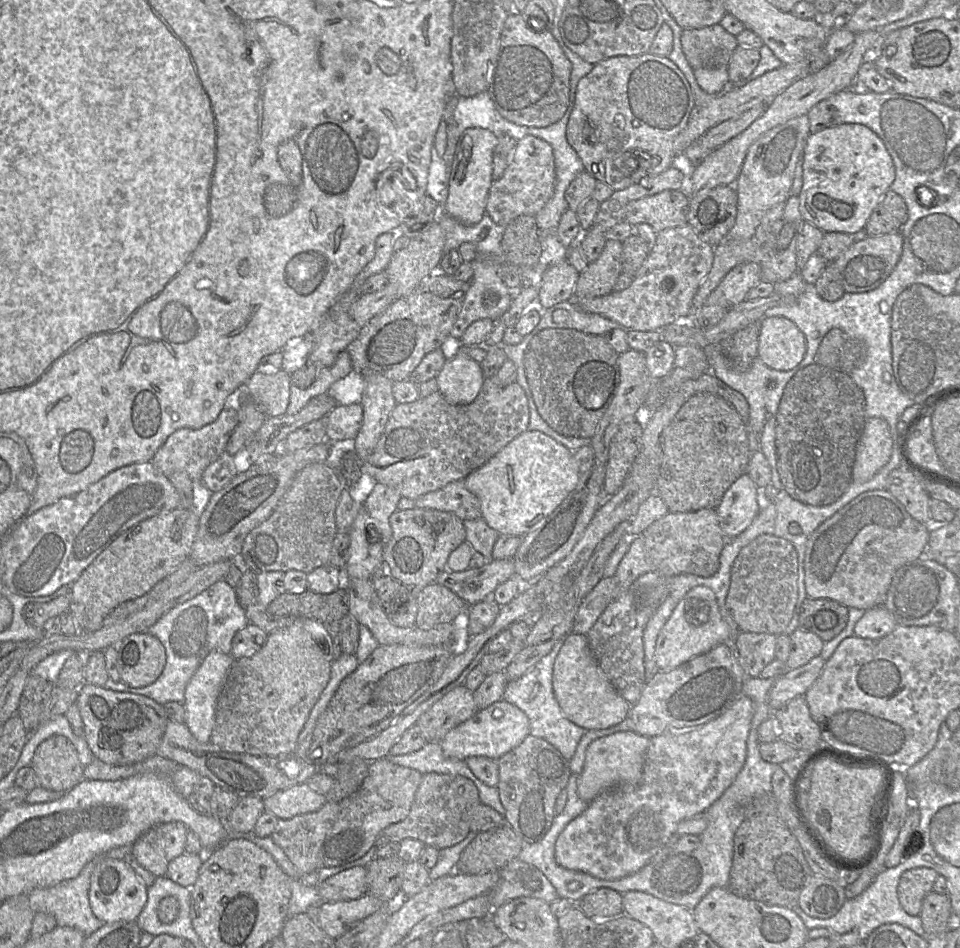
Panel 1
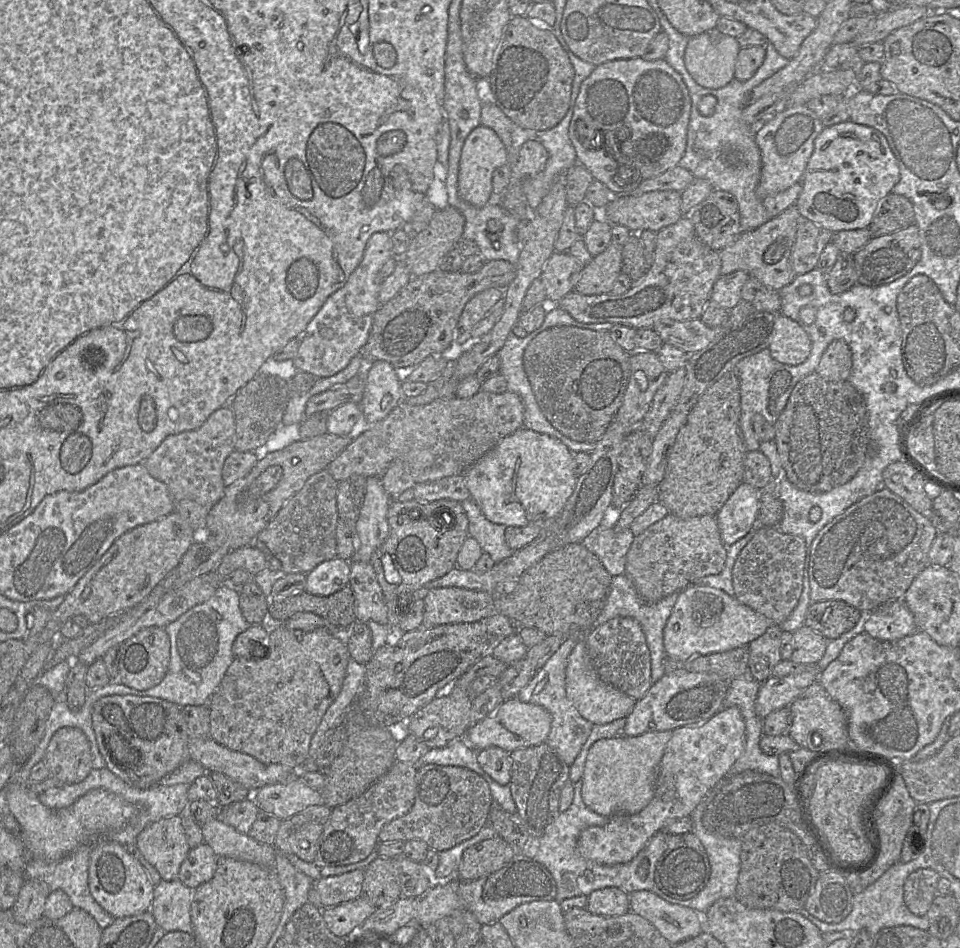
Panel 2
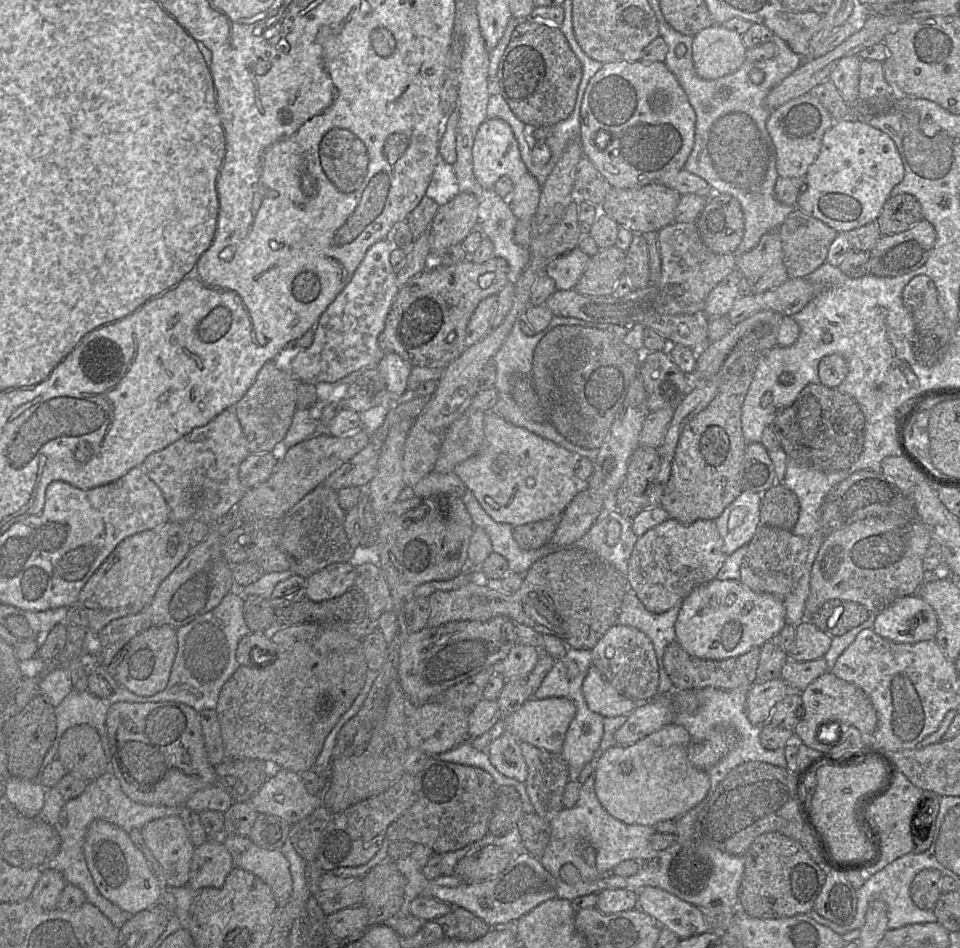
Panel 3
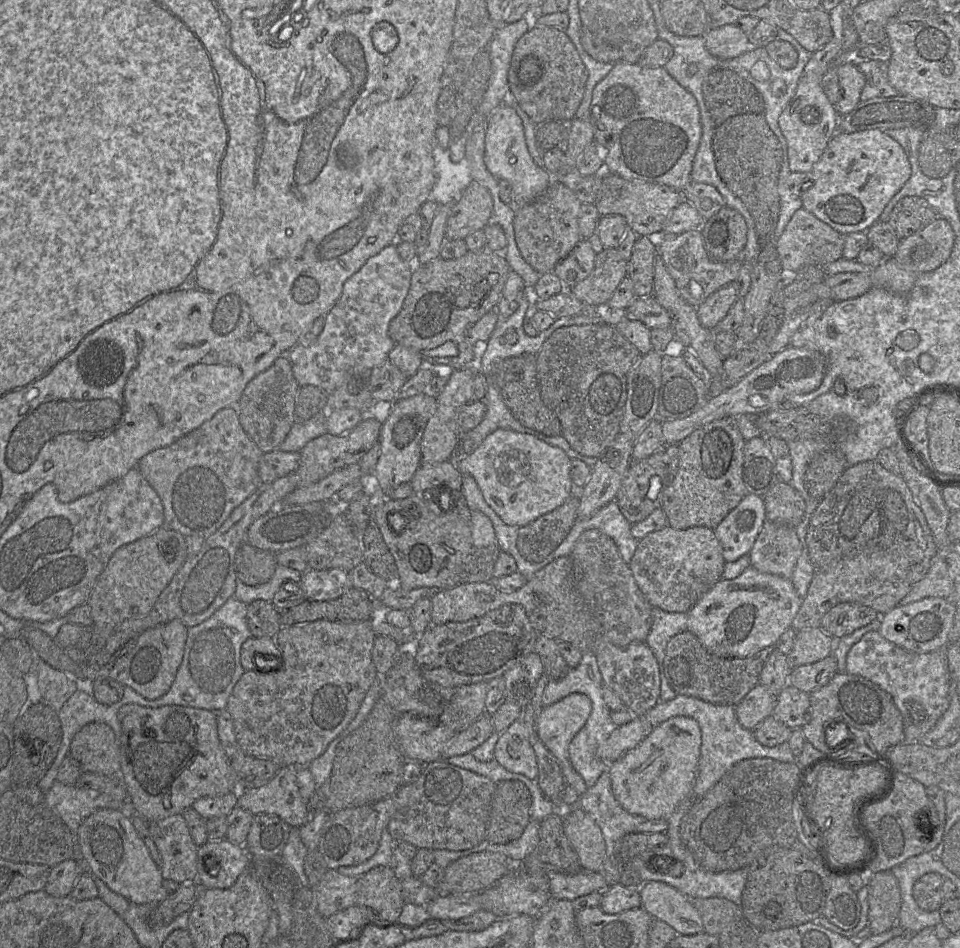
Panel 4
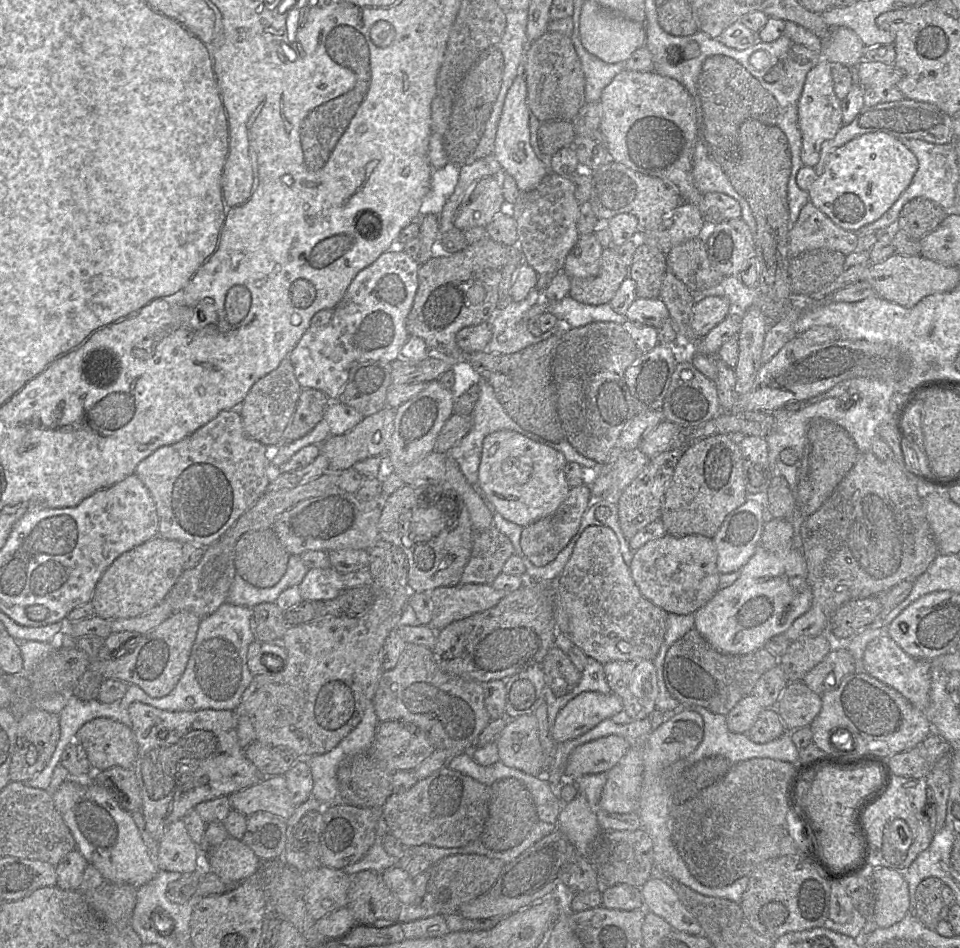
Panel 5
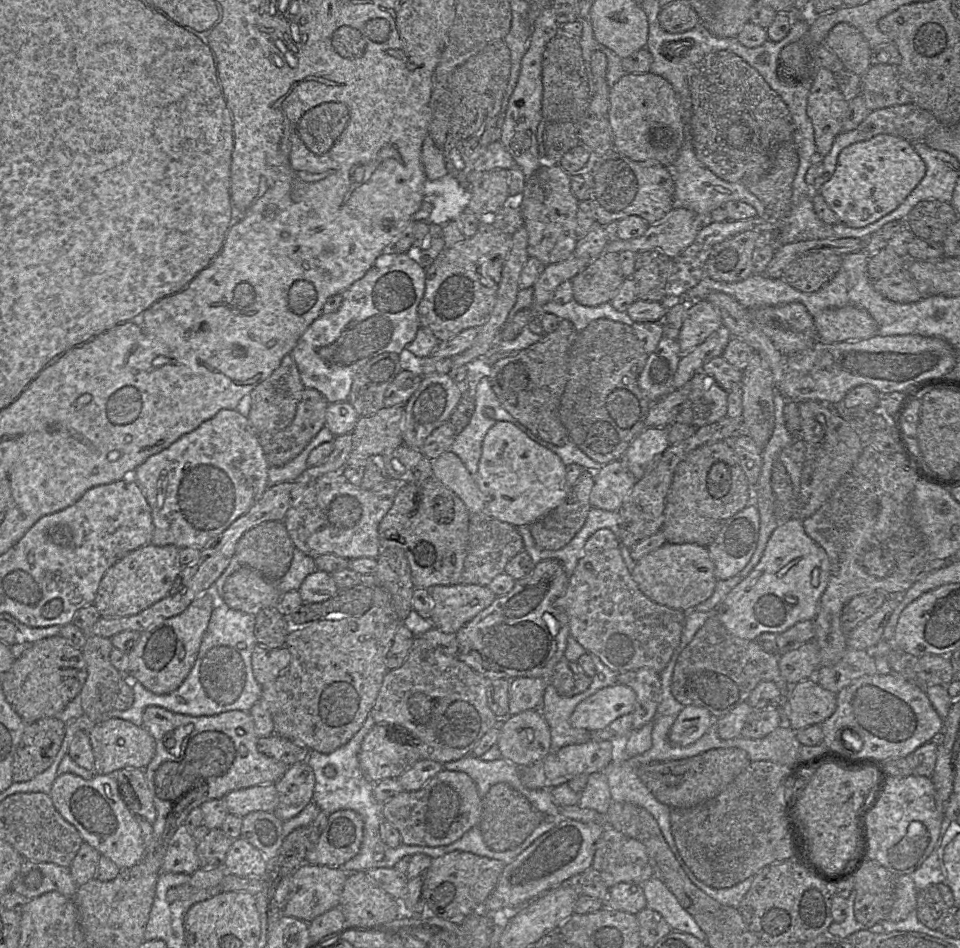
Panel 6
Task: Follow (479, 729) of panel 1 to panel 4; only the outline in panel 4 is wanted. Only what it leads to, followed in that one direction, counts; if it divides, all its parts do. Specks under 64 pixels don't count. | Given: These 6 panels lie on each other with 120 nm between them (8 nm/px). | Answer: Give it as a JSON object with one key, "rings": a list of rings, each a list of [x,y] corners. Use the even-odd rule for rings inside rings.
{"rings":[[[572,693],[561,700],[542,708],[537,720],[537,734],[546,748],[556,758],[567,785],[575,789],[579,796],[587,790],[583,778],[575,771],[569,759],[569,744],[585,725],[592,710],[590,698],[582,693]]]}

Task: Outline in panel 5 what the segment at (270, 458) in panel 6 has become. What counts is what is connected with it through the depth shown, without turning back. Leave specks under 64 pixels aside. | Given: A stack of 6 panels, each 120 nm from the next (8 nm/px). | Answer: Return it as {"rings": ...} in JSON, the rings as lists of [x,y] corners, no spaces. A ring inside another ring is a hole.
{"rings":[[[314,388],[302,389],[295,412],[282,435],[281,444],[293,442],[309,433],[324,419],[330,403],[324,392]]]}

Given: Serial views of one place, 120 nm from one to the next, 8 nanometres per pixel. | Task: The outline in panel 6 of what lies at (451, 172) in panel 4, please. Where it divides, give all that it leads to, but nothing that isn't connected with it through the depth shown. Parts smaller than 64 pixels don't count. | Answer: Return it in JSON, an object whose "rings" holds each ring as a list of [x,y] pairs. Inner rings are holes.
{"rings":[[[446,174],[437,180],[426,180],[424,186],[423,201],[430,203],[433,209],[427,221],[430,225],[443,226],[450,221],[458,221],[459,216],[465,210],[468,210],[468,204],[471,199],[471,192],[467,186],[461,185],[450,174]]]}

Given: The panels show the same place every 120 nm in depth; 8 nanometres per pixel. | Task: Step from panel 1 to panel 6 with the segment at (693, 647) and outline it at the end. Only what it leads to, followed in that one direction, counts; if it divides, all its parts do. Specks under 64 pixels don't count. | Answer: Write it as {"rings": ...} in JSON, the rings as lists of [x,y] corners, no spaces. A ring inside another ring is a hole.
{"rings":[[[791,518],[779,522],[757,565],[723,598],[714,611],[734,636],[754,641],[762,633],[780,634],[798,622],[815,618],[819,600],[830,578],[830,561],[825,550],[806,534],[802,520]]]}

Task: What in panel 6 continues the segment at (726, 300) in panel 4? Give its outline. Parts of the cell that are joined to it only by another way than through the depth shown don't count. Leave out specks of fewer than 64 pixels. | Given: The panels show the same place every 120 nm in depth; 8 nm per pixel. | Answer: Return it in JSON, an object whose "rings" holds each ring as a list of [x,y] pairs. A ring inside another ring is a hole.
{"rings":[[[706,300],[691,302],[676,339],[680,346],[681,356],[683,353],[689,353],[721,328],[721,316],[715,306]]]}

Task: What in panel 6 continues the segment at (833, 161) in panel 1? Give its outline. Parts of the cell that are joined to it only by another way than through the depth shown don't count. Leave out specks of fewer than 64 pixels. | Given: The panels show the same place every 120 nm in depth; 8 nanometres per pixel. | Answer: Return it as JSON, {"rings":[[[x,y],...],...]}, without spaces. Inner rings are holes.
{"rings":[[[880,134],[844,148],[832,177],[819,189],[840,222],[851,228],[870,225],[898,208],[926,174],[926,164],[905,139]]]}

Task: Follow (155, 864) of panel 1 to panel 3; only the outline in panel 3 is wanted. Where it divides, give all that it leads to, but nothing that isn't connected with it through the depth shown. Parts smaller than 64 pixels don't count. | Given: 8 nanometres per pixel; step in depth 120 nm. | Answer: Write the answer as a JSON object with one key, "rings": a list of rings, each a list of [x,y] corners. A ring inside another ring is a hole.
{"rings":[[[181,817],[152,820],[141,828],[146,846],[162,868],[162,882],[170,887],[187,886],[195,846]]]}

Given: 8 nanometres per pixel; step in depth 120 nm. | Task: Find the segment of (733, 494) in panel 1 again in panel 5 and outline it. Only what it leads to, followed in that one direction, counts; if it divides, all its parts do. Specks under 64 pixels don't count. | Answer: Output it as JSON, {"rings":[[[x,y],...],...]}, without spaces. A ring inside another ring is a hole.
{"rings":[[[764,494],[748,495],[748,499],[741,506],[725,517],[719,530],[712,538],[717,549],[717,569],[720,574],[734,572],[743,568],[747,561],[753,556],[759,545],[765,522],[768,519],[774,519],[767,517],[766,508],[763,504],[763,496]]]}

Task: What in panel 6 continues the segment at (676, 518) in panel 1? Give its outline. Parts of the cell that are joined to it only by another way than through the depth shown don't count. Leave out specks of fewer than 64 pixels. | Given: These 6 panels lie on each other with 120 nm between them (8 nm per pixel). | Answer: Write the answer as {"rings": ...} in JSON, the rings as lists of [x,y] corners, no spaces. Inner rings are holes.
{"rings":[[[664,543],[640,558],[631,575],[638,588],[649,599],[684,612],[693,610],[696,605],[707,600],[717,582],[714,563],[707,547],[694,543]]]}

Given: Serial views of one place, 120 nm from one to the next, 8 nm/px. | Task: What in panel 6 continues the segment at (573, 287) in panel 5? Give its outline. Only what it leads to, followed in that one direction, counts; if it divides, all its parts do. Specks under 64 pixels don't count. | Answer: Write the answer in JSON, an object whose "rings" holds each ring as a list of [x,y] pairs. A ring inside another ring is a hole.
{"rings":[[[603,252],[570,280],[573,300],[584,306],[610,303],[624,279],[619,253]]]}

